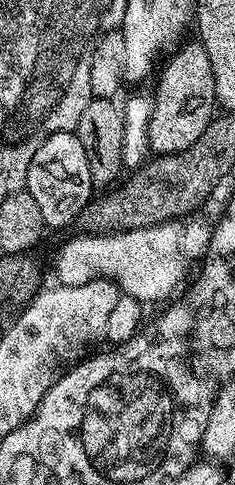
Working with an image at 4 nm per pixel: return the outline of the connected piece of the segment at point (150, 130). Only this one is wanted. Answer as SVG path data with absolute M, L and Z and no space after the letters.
M198 39L189 41L178 46L179 54L164 67L163 74L162 69L158 74L159 90L153 93L147 128L147 145L155 155L180 153L193 147L217 113L213 63L209 63L209 55L205 55L205 47Z

